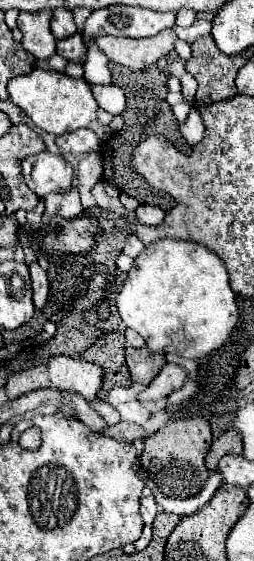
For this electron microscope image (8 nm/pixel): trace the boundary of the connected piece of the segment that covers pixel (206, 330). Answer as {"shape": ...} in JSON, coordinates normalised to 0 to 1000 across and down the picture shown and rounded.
{"shape":[[[618,428],[531,460],[461,528],[461,549],[500,585],[547,592],[587,627],[689,627],[776,642],[854,624],[933,578],[933,535],[870,460],[783,431]]]}

